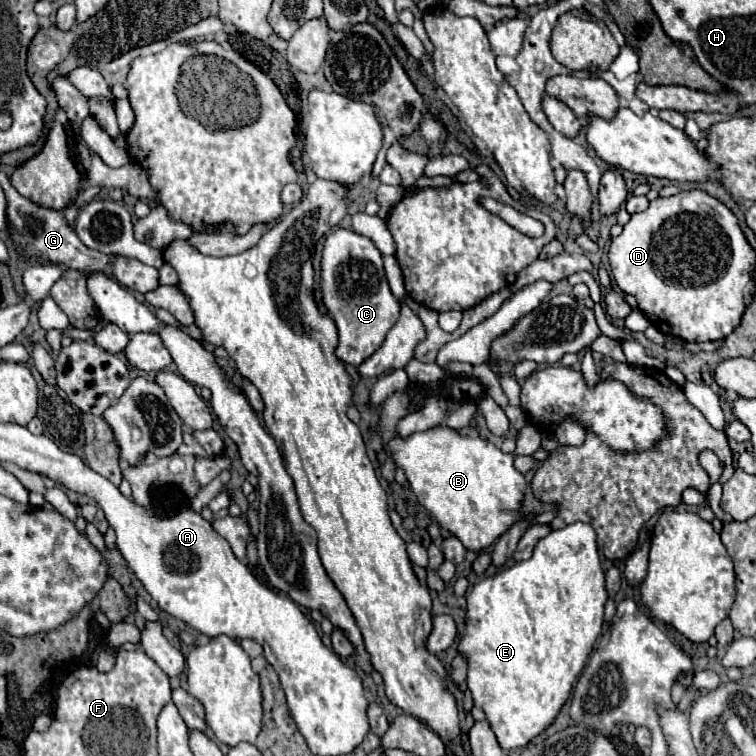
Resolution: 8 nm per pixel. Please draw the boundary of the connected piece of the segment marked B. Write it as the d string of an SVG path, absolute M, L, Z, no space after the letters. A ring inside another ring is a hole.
M442 425L408 439L394 437L390 451L398 467L404 469L408 483L418 499L440 523L456 535L468 551L482 553L522 519L520 509L526 491L524 475L514 469L514 457L506 455L490 441L480 437L462 437Z

